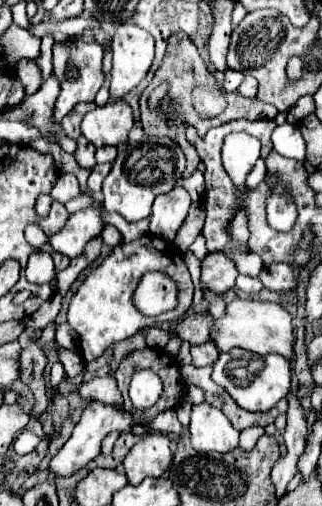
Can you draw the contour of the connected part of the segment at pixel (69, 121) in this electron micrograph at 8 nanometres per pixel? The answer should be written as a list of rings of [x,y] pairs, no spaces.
[[[80,102],[72,112],[68,112],[66,116],[64,116],[64,120],[60,122],[62,124],[62,128],[64,128],[64,134],[68,136],[68,138],[80,138],[80,122],[82,122],[82,118],[84,118],[84,114],[88,112],[88,110],[94,110],[96,108],[96,104],[94,102]]]

